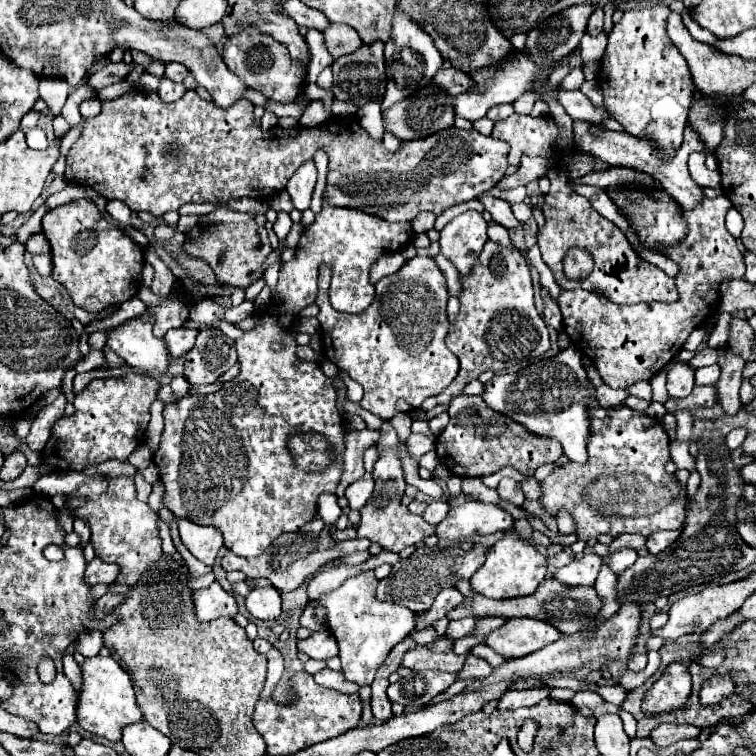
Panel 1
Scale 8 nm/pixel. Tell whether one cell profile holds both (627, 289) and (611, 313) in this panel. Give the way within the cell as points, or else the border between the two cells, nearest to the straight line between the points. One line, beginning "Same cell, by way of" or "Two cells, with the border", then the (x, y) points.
Two cells, with the border (580, 289), (598, 292), (617, 304), (665, 303)

